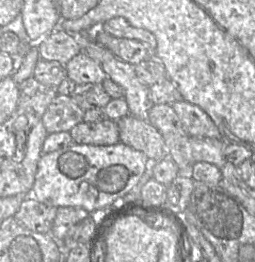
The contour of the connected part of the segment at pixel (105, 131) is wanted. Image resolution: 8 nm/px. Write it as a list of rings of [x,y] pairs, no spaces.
[[[108,118],[100,122],[81,122],[69,133],[77,144],[113,145],[120,142],[117,122]]]

